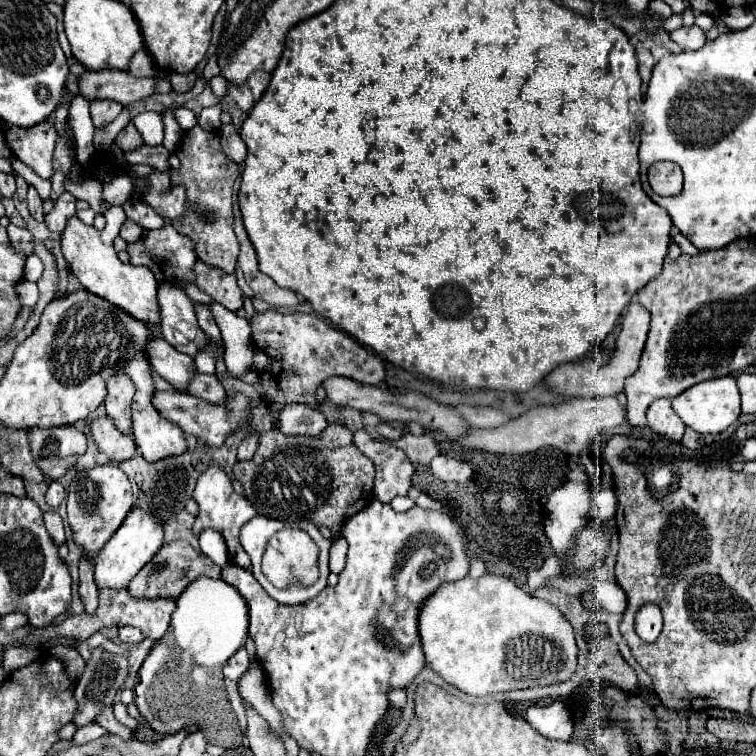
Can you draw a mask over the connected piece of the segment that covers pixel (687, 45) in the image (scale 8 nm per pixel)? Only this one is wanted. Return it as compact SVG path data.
M690 25L690 27L680 27L676 31L672 31L672 39L682 47L682 49L700 49L704 47L706 43L706 37L704 37L704 31L696 25Z

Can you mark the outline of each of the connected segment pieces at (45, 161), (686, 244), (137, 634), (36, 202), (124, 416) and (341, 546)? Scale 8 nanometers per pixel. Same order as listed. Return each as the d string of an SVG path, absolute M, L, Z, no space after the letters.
M42 121L28 129L12 127L12 129L4 131L4 137L6 137L6 143L12 149L12 153L22 163L32 167L42 179L52 177L52 173L54 173L52 171L52 151L54 151L54 143L56 143L54 123Z
M682 233L674 235L672 241L682 249L682 253L688 253L688 255L698 255L698 253L700 253L700 251L698 251L698 249L696 249L696 247L694 247L694 245L692 245L692 243L682 235Z
M120 627L118 631L120 631L120 639L124 643L142 643L146 639L144 633L140 629L136 629L136 627Z
M28 187L28 207L30 207L30 213L34 215L34 219L42 221L44 219L44 211L42 211L42 199L38 197L38 191L36 187Z
M116 375L108 381L108 397L106 397L106 413L114 421L116 429L120 429L124 435L132 433L132 403L134 387L130 379L124 379L124 375Z
M336 539L330 547L330 571L332 573L340 573L344 569L346 563L346 551L348 551L348 543L346 539Z

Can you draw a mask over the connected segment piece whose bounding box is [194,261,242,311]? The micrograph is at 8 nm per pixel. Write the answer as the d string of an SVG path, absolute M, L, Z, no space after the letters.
M204 261L194 263L194 273L198 289L208 293L216 303L224 305L228 311L238 311L242 307L242 291L236 285L234 275L210 267Z

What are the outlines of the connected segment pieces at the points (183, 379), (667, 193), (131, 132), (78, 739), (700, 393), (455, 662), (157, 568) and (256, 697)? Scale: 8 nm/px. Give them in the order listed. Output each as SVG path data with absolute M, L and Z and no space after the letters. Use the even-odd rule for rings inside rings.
M156 337L148 343L146 347L150 363L154 367L154 371L164 377L176 391L186 391L194 373L196 373L196 365L194 359L186 353L176 351L168 341Z
M656 163L650 167L648 171L648 179L650 179L650 187L654 189L654 193L662 195L662 197L672 197L672 195L680 195L682 193L682 171L680 167L676 167L676 163Z
M130 123L130 125L126 125L120 133L118 133L118 137L116 137L116 141L114 141L124 153L130 153L130 151L136 151L136 149L140 149L142 147L142 137L140 137L140 133L136 131L136 127Z
M90 723L90 725L84 725L84 727L80 727L80 729L76 731L76 735L72 737L72 743L74 743L74 745L88 743L88 741L92 741L92 739L98 739L98 735L102 735L102 733L106 733L102 727L98 727L96 723Z
M732 375L728 377L716 377L710 381L696 383L694 387L682 391L672 399L672 407L676 415L694 431L698 433L722 433L728 429L738 417L740 417L740 391L736 385L736 379Z
M486 573L480 579L464 577L456 583L446 583L422 607L418 631L428 667L432 667L446 683L474 697L562 683L568 681L576 671L578 649L574 629L560 613L560 609L548 601L528 595L524 589L516 587L510 579L502 575Z
M174 541L164 545L148 565L142 567L142 571L132 579L128 585L128 591L134 599L146 597L146 599L158 599L158 597L178 597L192 581L198 577L220 577L220 567L214 565L206 555L194 551L188 541Z
M252 661L248 671L242 675L242 679L238 681L238 687L240 687L240 695L250 701L254 705L254 709L270 723L274 725L278 731L280 731L280 715L278 711L272 707L272 699L268 695L268 689L266 689L266 683L264 683L264 671L260 667L258 661Z

